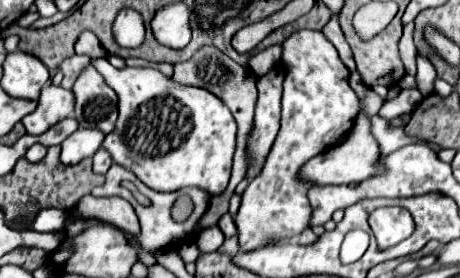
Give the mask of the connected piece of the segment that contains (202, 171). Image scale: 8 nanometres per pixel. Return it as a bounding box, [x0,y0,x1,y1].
[93,58,237,194]

